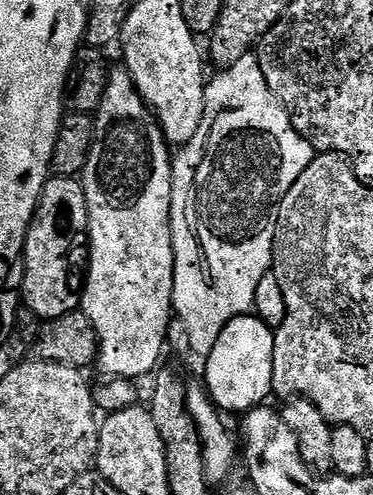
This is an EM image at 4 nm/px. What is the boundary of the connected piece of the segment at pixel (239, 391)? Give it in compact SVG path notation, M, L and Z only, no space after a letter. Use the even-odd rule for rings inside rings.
M256 314L240 315L232 319L219 333L215 349L204 360L204 384L217 405L227 413L241 411L248 413L254 407L262 406L268 395L274 394L275 373L275 331L270 324Z

